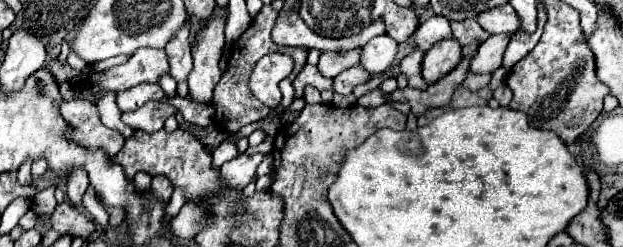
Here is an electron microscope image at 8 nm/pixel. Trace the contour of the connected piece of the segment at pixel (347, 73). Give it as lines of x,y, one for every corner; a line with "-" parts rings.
352,66
352,68
340,72
340,76
334,78
334,92
350,94
358,84
364,84
368,80
370,80
370,74
364,68

